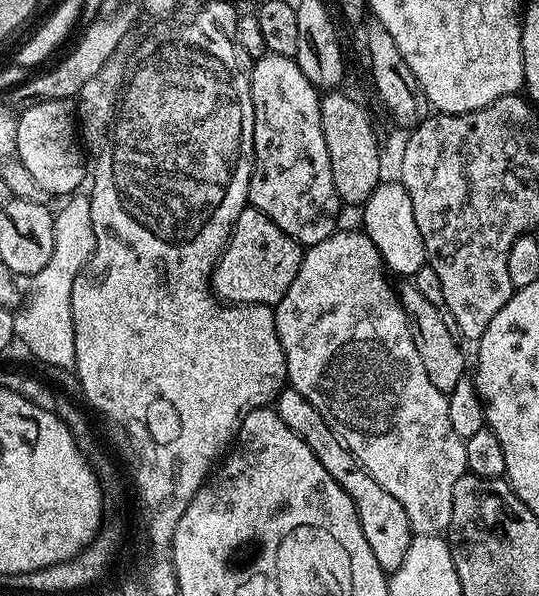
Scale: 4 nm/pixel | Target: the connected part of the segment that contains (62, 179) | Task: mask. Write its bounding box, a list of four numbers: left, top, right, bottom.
[16,99,87,197]

